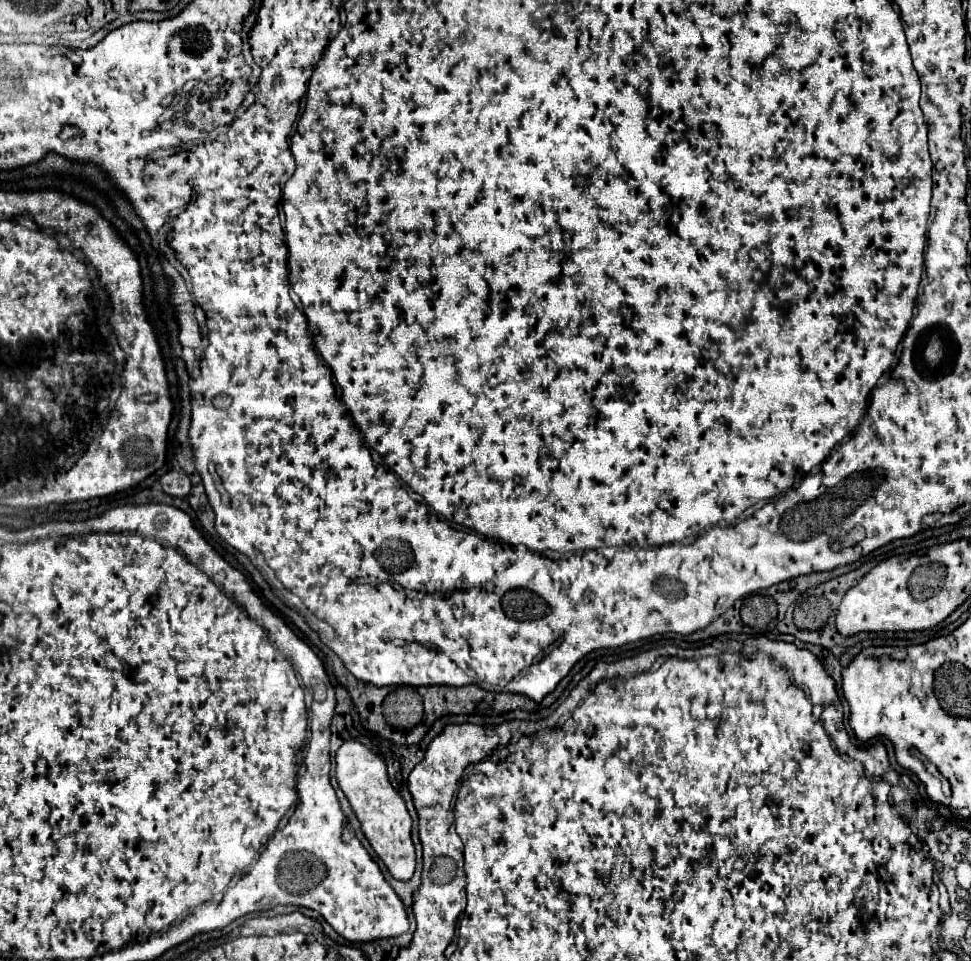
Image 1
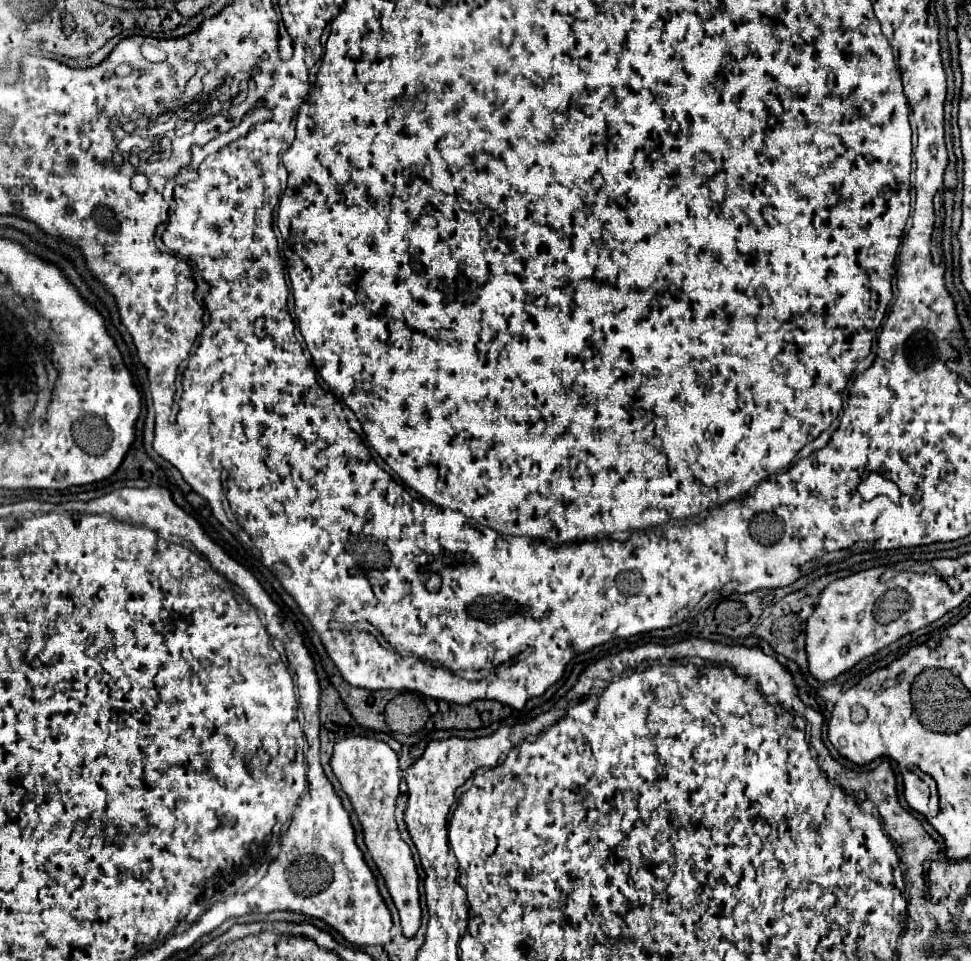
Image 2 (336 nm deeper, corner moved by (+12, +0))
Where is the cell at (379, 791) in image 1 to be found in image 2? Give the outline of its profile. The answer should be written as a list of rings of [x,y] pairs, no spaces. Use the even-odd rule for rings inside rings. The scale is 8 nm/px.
[[[348,737],[334,745],[330,765],[342,785],[342,791],[352,801],[352,807],[364,831],[366,847],[376,867],[380,869],[386,881],[386,887],[394,899],[394,905],[400,913],[402,933],[406,937],[414,937],[420,927],[420,893],[418,893],[418,873],[416,873],[410,847],[402,841],[394,821],[394,803],[400,793],[398,791],[398,785],[400,785],[398,757],[382,741],[376,741],[370,737]]]

